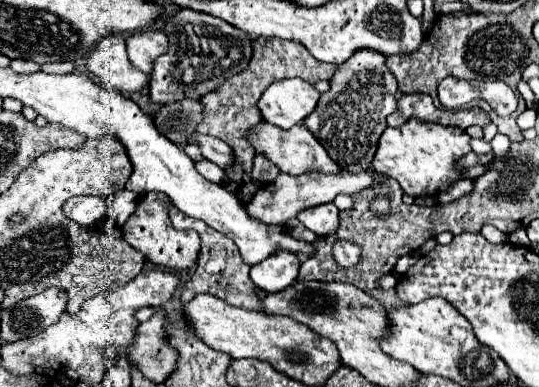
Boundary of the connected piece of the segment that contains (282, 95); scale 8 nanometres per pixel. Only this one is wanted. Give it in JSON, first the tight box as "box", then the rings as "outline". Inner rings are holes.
{"box":[258,78,320,128],"outline":[[[286,78],[270,84],[258,100],[262,120],[280,128],[302,124],[316,108],[320,92],[306,80]]]}

